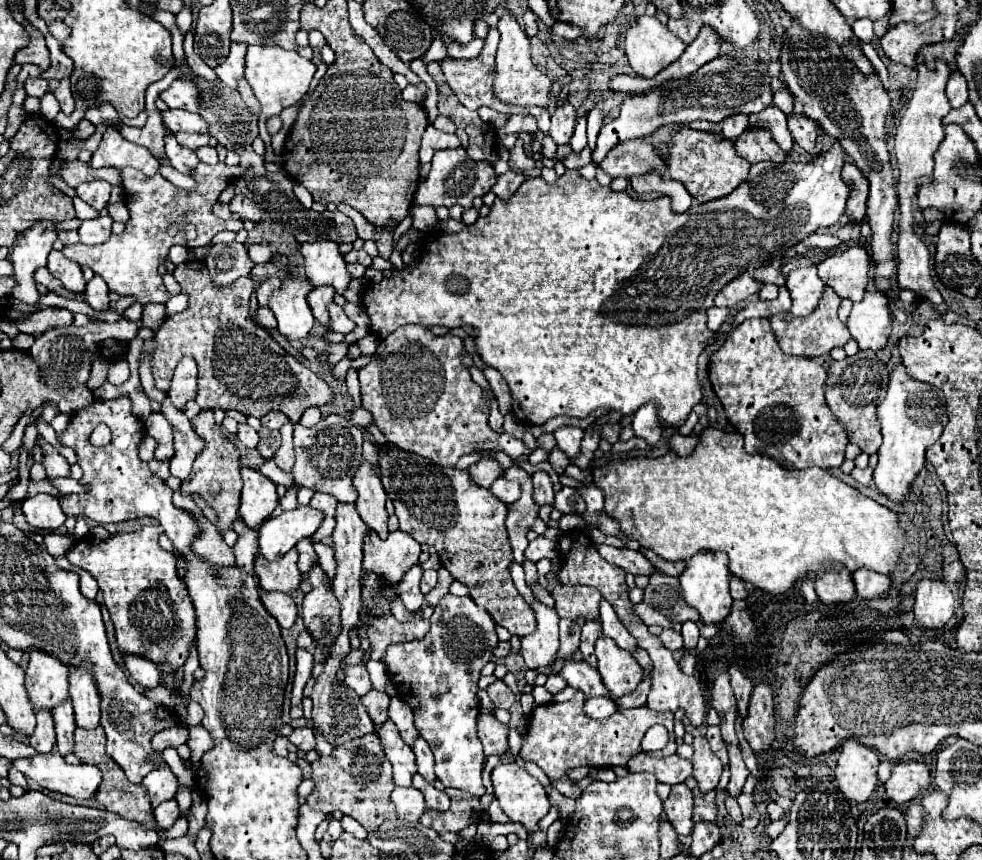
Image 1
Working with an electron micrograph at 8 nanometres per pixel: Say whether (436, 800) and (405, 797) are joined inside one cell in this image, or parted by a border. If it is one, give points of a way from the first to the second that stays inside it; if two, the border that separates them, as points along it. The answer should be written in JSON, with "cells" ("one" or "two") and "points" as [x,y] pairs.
{"cells":"two","points":[[412,786],[414,786],[414,788],[417,788],[418,790],[420,790],[420,792],[422,792],[422,794],[424,794],[427,809]]}

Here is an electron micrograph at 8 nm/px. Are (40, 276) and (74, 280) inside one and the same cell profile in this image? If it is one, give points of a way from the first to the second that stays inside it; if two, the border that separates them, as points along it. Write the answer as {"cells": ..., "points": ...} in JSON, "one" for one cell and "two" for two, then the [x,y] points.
{"cells":"two","points":[[47,267],[48,270],[59,280],[59,283],[62,283],[62,287]]}

